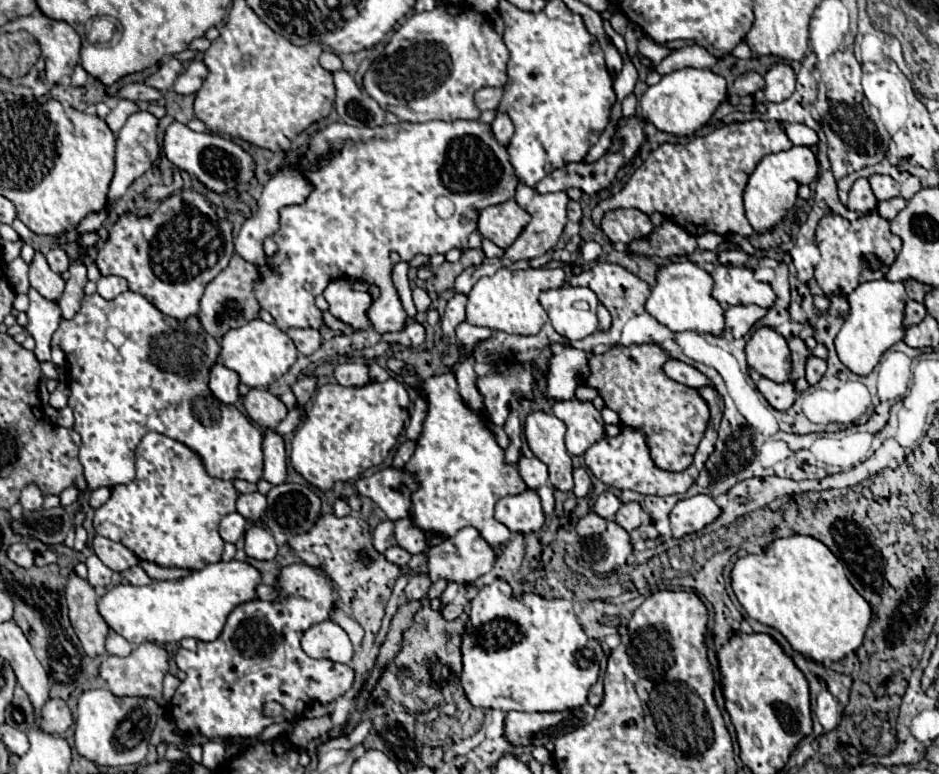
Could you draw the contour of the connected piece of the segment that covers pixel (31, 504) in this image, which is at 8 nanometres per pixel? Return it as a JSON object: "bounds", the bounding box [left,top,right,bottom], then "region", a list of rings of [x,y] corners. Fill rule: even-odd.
{"bounds":[19,483,43,511],"region":[[[29,483],[23,487],[21,491],[21,497],[19,497],[19,503],[23,505],[23,509],[27,511],[35,511],[43,505],[43,493],[41,489],[35,485],[35,483]]]}

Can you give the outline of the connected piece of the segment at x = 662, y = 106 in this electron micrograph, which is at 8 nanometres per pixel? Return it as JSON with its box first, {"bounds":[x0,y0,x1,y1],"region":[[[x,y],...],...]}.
{"bounds":[641,69,727,135],"region":[[[679,69],[669,75],[663,75],[657,85],[647,87],[641,97],[643,117],[653,123],[659,131],[673,133],[673,135],[691,135],[701,129],[715,109],[725,101],[727,85],[721,75],[715,75],[709,69]]]}

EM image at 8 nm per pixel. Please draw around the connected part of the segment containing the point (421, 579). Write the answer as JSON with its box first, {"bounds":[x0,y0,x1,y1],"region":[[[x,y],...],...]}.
{"bounds":[405,573,431,601],"region":[[[417,573],[415,577],[409,579],[409,583],[407,583],[407,587],[405,587],[405,593],[407,593],[409,599],[413,601],[413,599],[421,599],[421,597],[427,593],[429,587],[431,587],[429,575],[427,575],[427,573]]]}

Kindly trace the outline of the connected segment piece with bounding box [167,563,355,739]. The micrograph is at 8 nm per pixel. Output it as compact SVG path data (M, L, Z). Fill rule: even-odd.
M295 563L295 565L283 567L277 589L283 595L281 603L271 603L271 601L261 601L261 599L241 603L239 607L235 607L231 611L223 633L215 641L211 641L211 643L197 641L195 651L187 651L187 649L177 651L175 661L177 661L177 667L185 673L185 679L177 687L175 695L171 697L167 711L181 733L191 733L191 735L199 733L207 739L257 737L265 727L269 727L273 723L299 719L303 715L305 703L309 703L309 701L329 703L329 701L337 699L339 695L343 695L353 685L355 673L351 671L349 665L331 663L329 659L311 659L309 655L305 655L305 651L299 645L301 635L309 627L321 623L321 621L327 621L329 613L335 609L337 601L333 597L333 591L331 591L327 579L323 575L319 575L313 567ZM267 701L281 703L283 713L275 719L263 717L261 707Z

